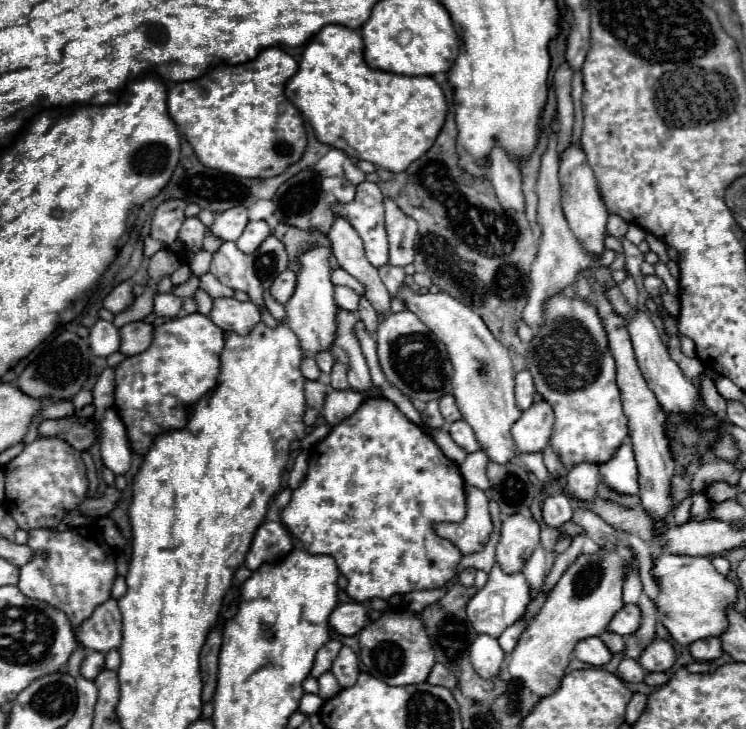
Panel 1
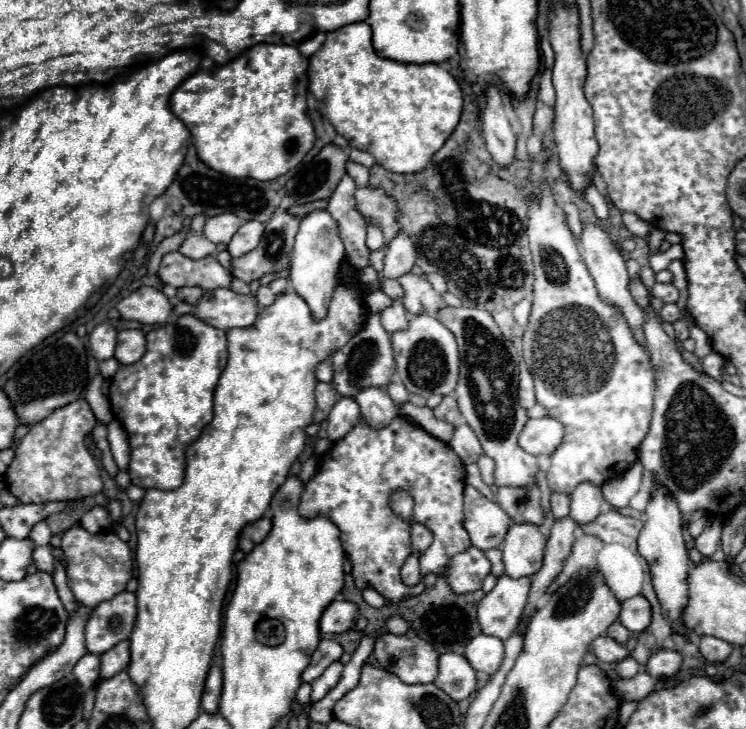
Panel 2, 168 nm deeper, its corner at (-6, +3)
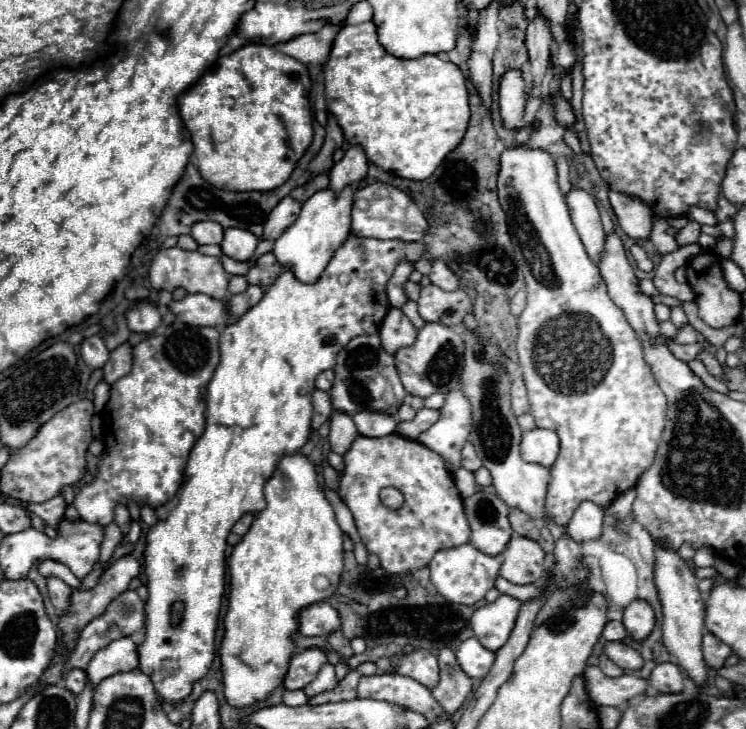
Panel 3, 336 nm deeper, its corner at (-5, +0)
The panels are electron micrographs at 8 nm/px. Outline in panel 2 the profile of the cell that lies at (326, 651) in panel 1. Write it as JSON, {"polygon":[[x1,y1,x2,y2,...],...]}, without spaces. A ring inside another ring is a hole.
{"polygon":[[322,639,320,645,316,647,316,651,312,653,310,665,308,665,308,667,304,669,304,673,302,673,302,681,312,683,314,679,318,679,330,663,334,663,334,661,340,659,340,655,342,655,342,647,340,647,336,641,332,641,332,639]]}

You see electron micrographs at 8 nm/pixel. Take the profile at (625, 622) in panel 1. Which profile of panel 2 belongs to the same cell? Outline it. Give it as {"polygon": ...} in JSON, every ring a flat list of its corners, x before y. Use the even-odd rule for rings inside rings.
{"polygon":[[636,595,622,603,620,623,632,633,646,631,646,627,650,625,650,603,646,601,646,597]]}

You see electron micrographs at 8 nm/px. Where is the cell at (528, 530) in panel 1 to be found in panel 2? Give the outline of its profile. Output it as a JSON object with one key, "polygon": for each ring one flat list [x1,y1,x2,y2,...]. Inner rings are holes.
{"polygon":[[530,523,512,525,506,533,504,543,500,545,504,553,506,575,514,579,534,575,542,565,544,547,546,539,536,525]]}

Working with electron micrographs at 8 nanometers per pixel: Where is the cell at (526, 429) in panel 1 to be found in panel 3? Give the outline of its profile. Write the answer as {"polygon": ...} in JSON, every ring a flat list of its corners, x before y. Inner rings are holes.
{"polygon":[[533,428,523,432,521,440,521,456,527,462,543,464,549,468,559,454,559,436,553,430]]}

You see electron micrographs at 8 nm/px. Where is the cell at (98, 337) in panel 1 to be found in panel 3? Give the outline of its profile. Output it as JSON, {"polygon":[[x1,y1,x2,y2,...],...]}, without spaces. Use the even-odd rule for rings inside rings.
{"polygon":[[99,334,85,338,81,344,81,358,91,368,103,368,105,362,109,360,109,350,105,346,105,340]]}

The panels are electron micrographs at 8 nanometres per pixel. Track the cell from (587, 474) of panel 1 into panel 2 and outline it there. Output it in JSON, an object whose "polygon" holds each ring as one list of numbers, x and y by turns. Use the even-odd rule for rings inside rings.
{"polygon":[[580,483,570,497,570,517,580,525,592,523,600,515,600,503,602,489,592,483]]}

